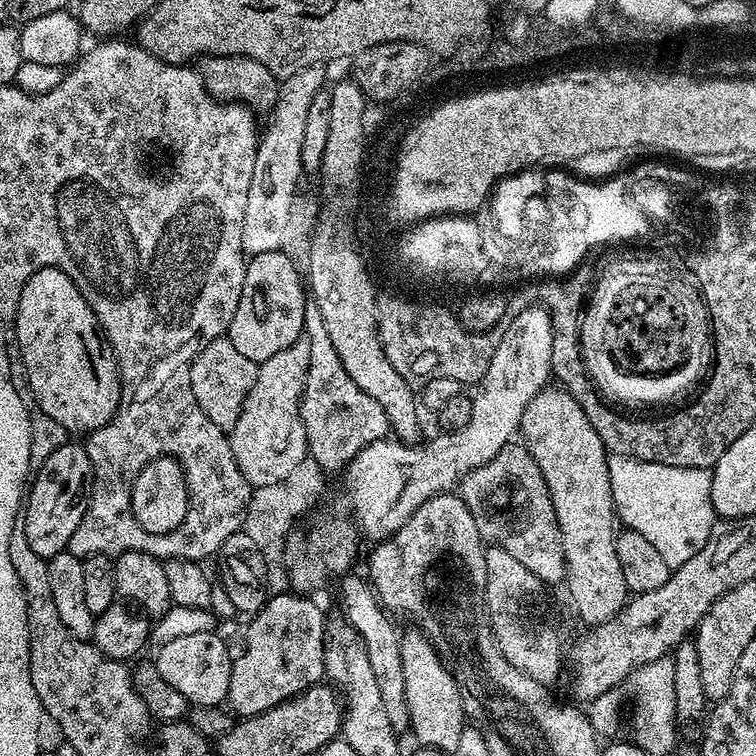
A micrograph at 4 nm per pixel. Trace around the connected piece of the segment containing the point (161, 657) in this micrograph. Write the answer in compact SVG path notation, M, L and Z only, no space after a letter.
M215 631L185 634L183 638L174 638L174 642L159 645L157 652L160 653L154 657L158 674L162 674L162 678L170 682L174 690L178 690L178 694L185 696L189 705L223 705L228 699L234 656L233 653L228 653L223 638L216 635Z

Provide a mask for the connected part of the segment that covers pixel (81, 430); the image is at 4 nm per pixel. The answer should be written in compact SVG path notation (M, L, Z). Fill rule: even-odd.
M44 267L38 269L27 279L26 285L22 288L22 294L19 296L18 310L16 311L16 318L12 322L12 327L14 327L18 352L23 364L21 367L25 375L25 383L27 388L30 388L36 402L35 407L40 412L64 426L66 432L71 435L82 434L84 436L91 434L104 426L106 422L112 420L113 414L120 404L119 365L116 363L116 358L107 337L97 322L97 316L92 310L92 305L82 298L81 292L74 286L73 280L64 271L58 270L56 267Z

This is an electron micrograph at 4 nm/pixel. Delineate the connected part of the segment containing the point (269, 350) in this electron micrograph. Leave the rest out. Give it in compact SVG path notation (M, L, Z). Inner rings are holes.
M287 251L267 252L251 257L244 269L242 298L238 298L238 310L230 322L226 339L257 366L266 358L274 358L278 350L286 350L299 336L304 335L304 306L306 284L302 272L287 256Z

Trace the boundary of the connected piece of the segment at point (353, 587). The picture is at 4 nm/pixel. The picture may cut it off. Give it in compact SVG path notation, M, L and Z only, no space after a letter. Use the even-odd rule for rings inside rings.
M348 574L339 581L340 608L343 619L366 642L366 654L370 657L370 667L374 670L374 679L378 682L378 691L382 693L382 702L386 705L386 715L390 718L390 726L394 726L397 734L409 731L408 707L406 706L406 678L402 675L402 635L396 629L397 621L380 603L371 583L363 575Z

